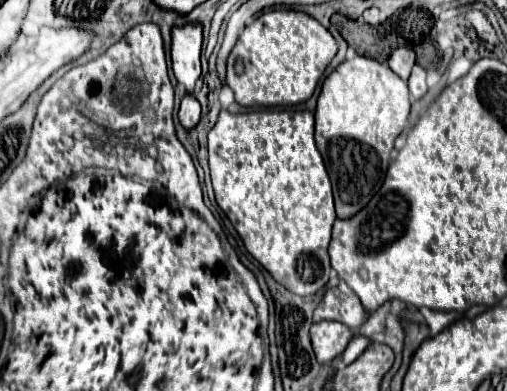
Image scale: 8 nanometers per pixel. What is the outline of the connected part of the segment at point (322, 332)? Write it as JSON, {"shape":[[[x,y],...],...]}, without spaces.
{"shape":[[[320,321],[310,327],[310,341],[320,363],[330,363],[334,357],[338,357],[350,337],[352,331],[338,321]]]}

